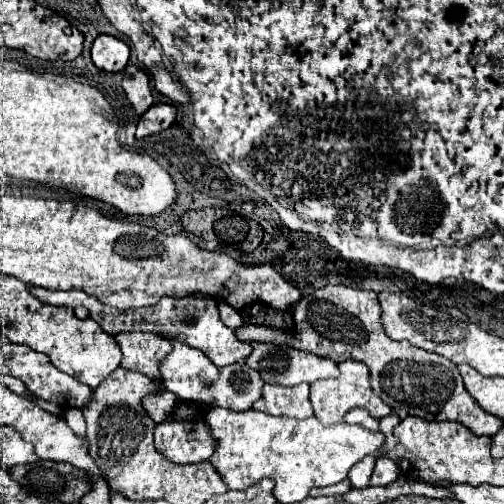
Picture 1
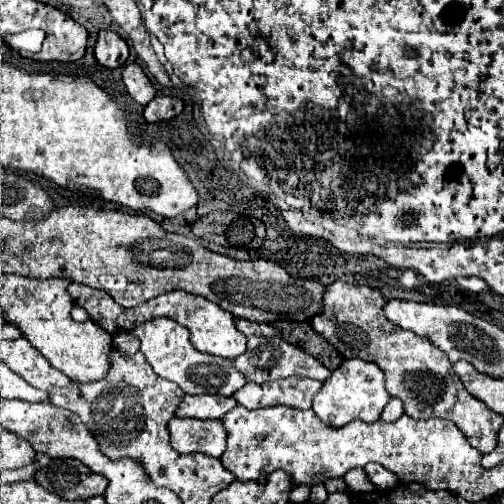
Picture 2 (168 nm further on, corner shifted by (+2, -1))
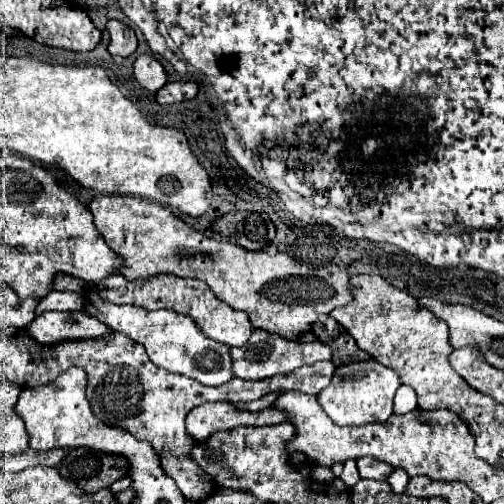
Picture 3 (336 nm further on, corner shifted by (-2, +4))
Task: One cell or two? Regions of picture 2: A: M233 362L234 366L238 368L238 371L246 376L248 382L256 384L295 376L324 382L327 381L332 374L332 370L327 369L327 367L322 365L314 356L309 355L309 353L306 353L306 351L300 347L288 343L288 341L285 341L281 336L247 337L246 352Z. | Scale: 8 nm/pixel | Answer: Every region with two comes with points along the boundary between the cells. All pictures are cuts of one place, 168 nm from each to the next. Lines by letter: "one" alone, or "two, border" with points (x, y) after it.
A: one

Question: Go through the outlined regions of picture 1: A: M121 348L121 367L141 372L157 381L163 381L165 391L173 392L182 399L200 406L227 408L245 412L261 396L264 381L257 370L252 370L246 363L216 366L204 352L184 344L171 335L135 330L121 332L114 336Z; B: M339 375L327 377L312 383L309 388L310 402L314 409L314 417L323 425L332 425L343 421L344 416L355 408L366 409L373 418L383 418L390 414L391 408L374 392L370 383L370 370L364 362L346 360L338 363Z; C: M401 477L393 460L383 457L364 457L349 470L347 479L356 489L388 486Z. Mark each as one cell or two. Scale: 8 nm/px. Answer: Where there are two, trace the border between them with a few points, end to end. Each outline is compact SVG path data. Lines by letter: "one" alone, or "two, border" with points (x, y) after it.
A: two, border (162, 337), (171, 343), (171, 348), (158, 364), (161, 378)
B: one
C: two, border (378, 458), (371, 469), (371, 486)

